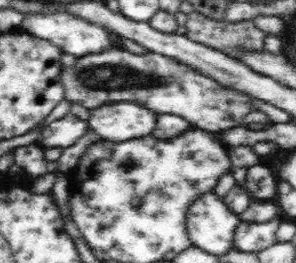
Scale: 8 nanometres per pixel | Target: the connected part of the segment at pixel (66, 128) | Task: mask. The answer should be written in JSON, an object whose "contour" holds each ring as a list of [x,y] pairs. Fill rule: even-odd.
{"contour":[[[73,114],[67,115],[45,126],[38,143],[44,148],[73,146],[86,133],[87,128],[87,122]]]}

